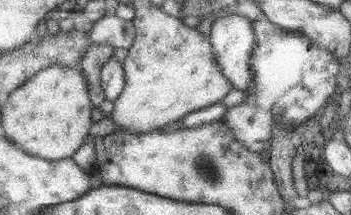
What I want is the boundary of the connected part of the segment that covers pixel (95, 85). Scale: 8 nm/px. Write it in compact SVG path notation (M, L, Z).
M93 45L93 48L85 53L85 58L81 61L83 75L87 77L92 102L95 107L99 107L105 100L108 100L102 82L102 72L105 63L114 58L115 51L116 48L111 45Z

